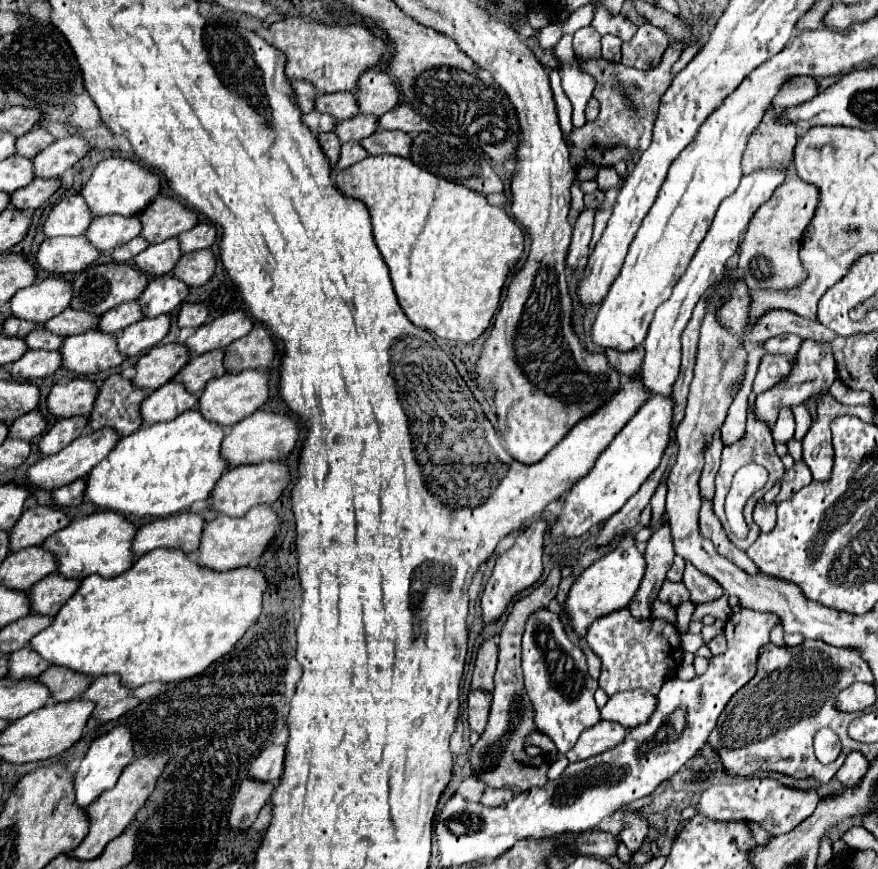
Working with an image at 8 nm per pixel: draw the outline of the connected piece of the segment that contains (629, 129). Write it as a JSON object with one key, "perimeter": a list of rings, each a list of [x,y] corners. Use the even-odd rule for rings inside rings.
{"perimeter":[[[682,44],[668,46],[660,64],[652,70],[626,68],[622,64],[614,66],[614,64],[606,64],[604,58],[588,60],[588,64],[582,64],[582,70],[592,74],[598,82],[594,88],[594,96],[600,102],[600,114],[594,122],[586,122],[582,128],[574,128],[568,136],[574,142],[574,150],[570,152],[570,162],[576,166],[576,170],[588,160],[596,166],[614,166],[618,160],[630,162],[632,150],[638,148],[638,156],[640,156],[650,146],[660,98],[666,92],[666,88],[672,84],[673,75],[670,70],[683,49]],[[616,82],[622,82],[622,88],[618,88]]]}

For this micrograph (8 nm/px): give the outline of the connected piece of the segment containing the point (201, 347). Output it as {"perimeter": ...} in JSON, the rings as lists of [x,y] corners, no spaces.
{"perimeter":[[[228,312],[208,324],[202,324],[186,342],[190,354],[204,354],[216,348],[226,348],[234,340],[246,336],[252,330],[252,320],[242,312]]]}

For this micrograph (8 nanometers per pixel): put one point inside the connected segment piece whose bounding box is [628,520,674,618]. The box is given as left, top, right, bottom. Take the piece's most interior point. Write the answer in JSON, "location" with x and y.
{"location":[659,551]}

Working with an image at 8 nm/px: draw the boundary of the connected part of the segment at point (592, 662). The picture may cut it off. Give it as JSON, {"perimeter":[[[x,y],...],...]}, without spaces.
{"perimeter":[[[586,642],[582,644],[582,650],[584,650],[584,654],[586,654],[586,660],[588,660],[588,672],[590,672],[590,676],[594,676],[594,678],[598,678],[600,676],[600,668],[602,668],[602,662],[600,662],[600,658],[586,646]]]}

